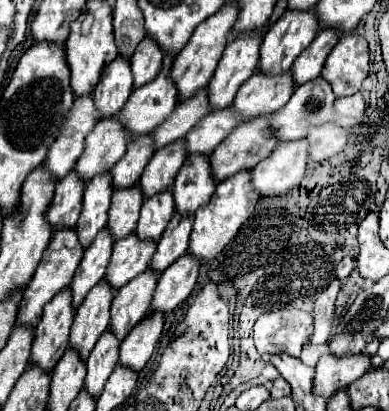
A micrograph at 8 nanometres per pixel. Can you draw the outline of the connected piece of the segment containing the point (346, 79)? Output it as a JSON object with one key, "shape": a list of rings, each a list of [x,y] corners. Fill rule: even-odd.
{"shape":[[[350,33],[350,37],[340,37],[330,51],[322,69],[322,79],[330,83],[336,97],[354,95],[368,77],[368,61],[370,53],[366,39]]]}

